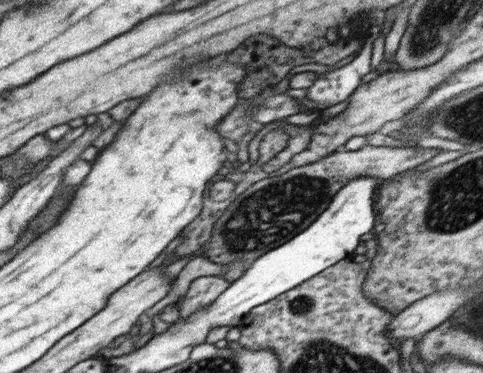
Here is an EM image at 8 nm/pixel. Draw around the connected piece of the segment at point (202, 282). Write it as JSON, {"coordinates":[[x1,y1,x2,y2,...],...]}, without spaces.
{"coordinates":[[204,276,193,279,186,294,176,302,176,308,180,313,179,317,188,318,190,314,210,306,231,282,222,276]]}

